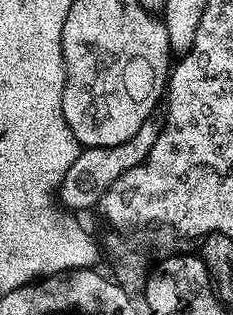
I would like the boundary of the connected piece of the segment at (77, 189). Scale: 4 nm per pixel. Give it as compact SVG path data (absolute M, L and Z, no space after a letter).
M151 118L144 121L136 137L128 137L124 145L87 147L79 150L76 161L72 161L68 173L64 173L61 183L58 184L57 202L59 199L63 203L61 206L70 213L81 213L80 211L86 211L89 207L97 208L101 204L104 193L112 185L112 181L120 181L120 177L128 173L128 169L136 169L136 165L146 162L152 145L156 145L159 130L159 124Z

